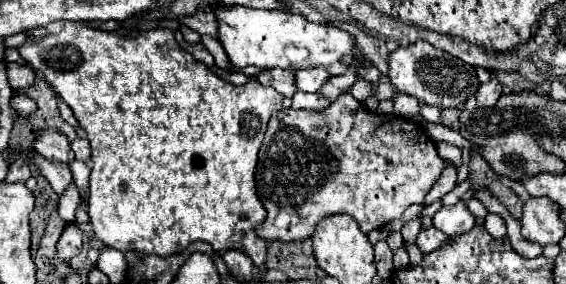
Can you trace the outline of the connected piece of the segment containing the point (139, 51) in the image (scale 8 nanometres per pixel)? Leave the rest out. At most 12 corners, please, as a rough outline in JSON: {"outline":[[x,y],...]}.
{"outline":[[172,29],[28,31],[20,57],[92,147],[118,251],[266,241],[276,89]]}

